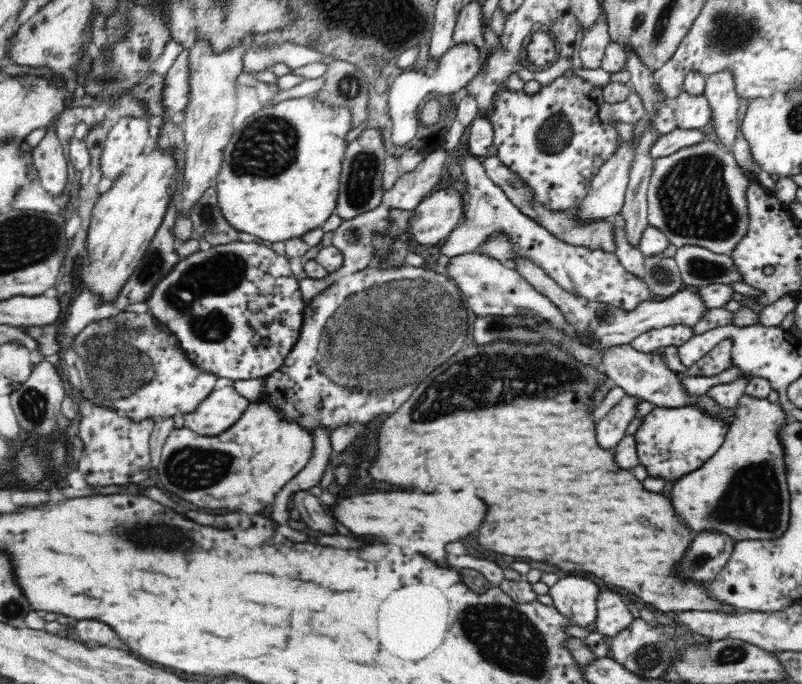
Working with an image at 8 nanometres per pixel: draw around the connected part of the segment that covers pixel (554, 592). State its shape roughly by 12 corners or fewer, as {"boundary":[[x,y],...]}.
{"boundary":[[588,577],[558,579],[547,594],[568,625],[588,627],[603,589]]}

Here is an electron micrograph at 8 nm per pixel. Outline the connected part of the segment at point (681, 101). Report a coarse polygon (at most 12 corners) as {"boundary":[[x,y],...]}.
{"boundary":[[682,91],[673,103],[675,128],[698,130],[710,121],[704,95]]}

